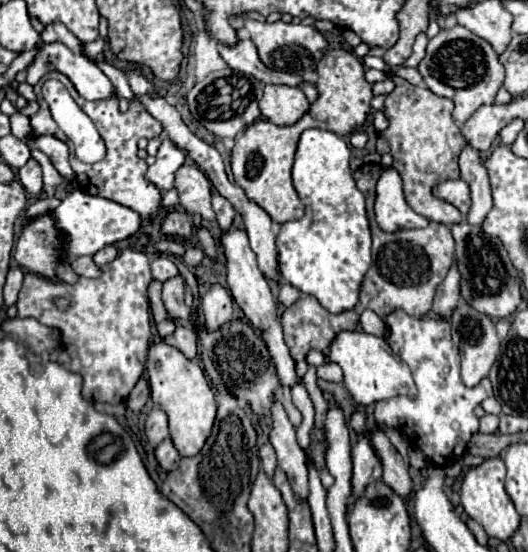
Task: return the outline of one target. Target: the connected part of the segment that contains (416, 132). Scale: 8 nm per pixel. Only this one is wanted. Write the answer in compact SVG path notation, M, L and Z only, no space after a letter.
M393 76L391 80L395 82L395 90L385 98L385 116L389 126L383 130L383 138L391 148L393 168L403 180L407 204L421 216L445 226L463 222L463 216L455 206L431 194L431 188L439 182L445 182L447 178L459 178L457 158L465 142L455 120L451 118L453 102L433 94L425 86L413 86L399 76Z

